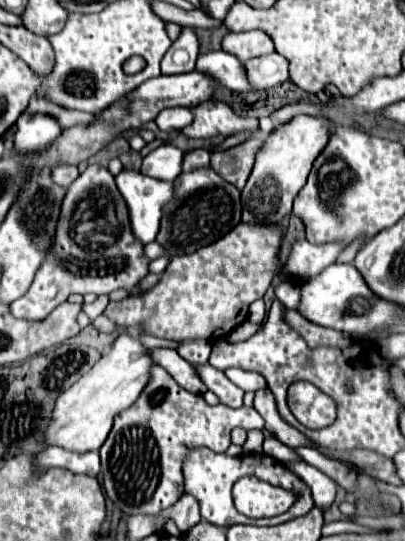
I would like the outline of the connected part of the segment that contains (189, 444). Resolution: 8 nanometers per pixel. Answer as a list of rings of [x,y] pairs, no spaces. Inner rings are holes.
[[[156,366],[152,370],[152,380],[146,388],[146,406],[140,394],[140,400],[136,400],[128,412],[116,416],[116,424],[100,448],[100,458],[108,498],[128,516],[146,514],[156,518],[186,494],[182,468],[188,452],[196,448],[226,452],[234,428],[262,430],[264,420],[254,408],[234,409],[224,404],[210,406],[202,396],[180,388],[164,368]]]

